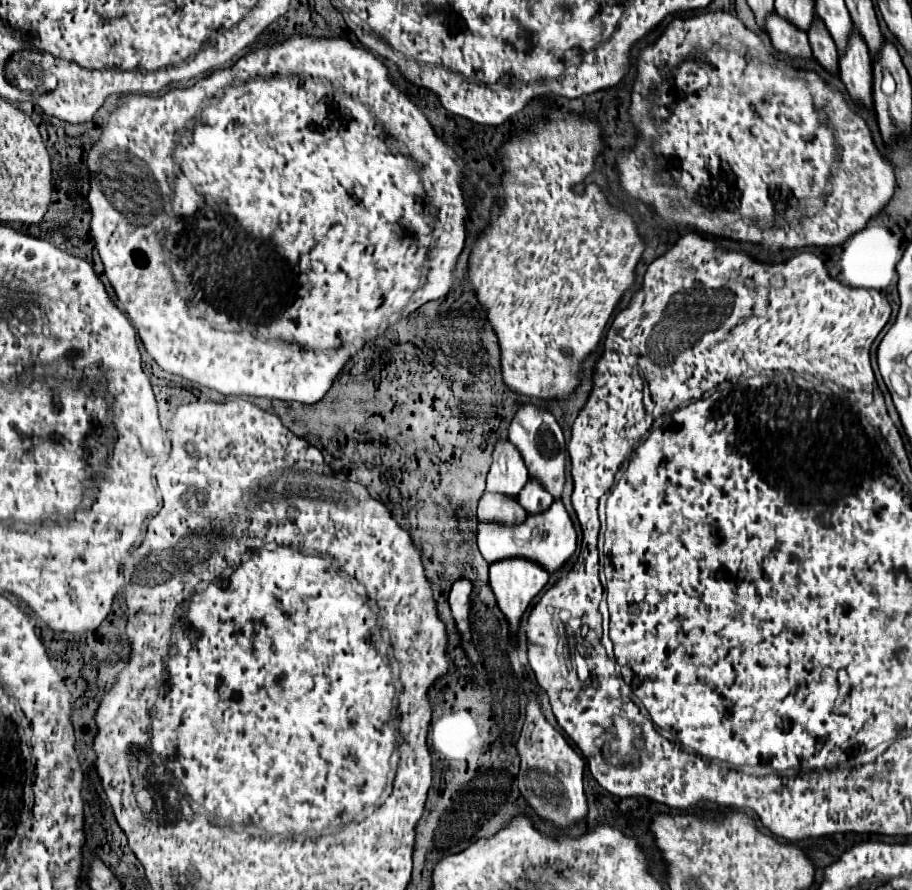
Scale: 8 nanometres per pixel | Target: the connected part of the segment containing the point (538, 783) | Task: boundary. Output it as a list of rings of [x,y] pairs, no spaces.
[[[537,699],[527,703],[527,715],[517,741],[517,751],[521,759],[519,789],[539,817],[555,821],[557,827],[569,827],[573,821],[579,821],[587,815],[587,798],[583,787],[586,761],[557,729],[549,725]]]

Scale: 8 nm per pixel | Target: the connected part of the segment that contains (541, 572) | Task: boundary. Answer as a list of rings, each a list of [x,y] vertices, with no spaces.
[[[509,557],[509,559],[501,559],[501,561],[491,563],[489,583],[491,583],[491,589],[497,597],[497,605],[505,613],[513,631],[517,629],[519,619],[525,613],[525,609],[529,607],[529,603],[533,601],[533,597],[545,587],[547,581],[549,581],[549,573],[539,563],[525,559],[525,557]]]

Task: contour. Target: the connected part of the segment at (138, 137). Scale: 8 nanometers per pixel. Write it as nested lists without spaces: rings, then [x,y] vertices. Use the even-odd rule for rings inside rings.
[[[293,33],[271,47],[251,51],[230,68],[212,72],[193,87],[171,89],[159,97],[125,95],[99,123],[99,129],[99,141],[87,155],[89,173],[97,173],[89,181],[87,195],[91,207],[91,237],[105,265],[105,275],[117,293],[119,307],[129,315],[145,351],[167,373],[185,377],[223,395],[253,395],[313,405],[323,399],[335,377],[367,343],[423,303],[445,297],[455,285],[455,263],[467,237],[467,205],[461,189],[465,161],[435,133],[411,97],[395,85],[385,63],[367,49],[355,47],[345,37]],[[203,91],[209,91],[209,99],[205,99]],[[163,211],[169,213],[165,215],[165,223],[153,223]]]

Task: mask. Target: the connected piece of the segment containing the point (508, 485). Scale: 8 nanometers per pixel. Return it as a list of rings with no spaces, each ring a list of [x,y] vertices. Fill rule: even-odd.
[[[509,439],[497,441],[491,471],[487,475],[487,491],[517,495],[527,483],[527,477],[529,473],[519,449]]]

